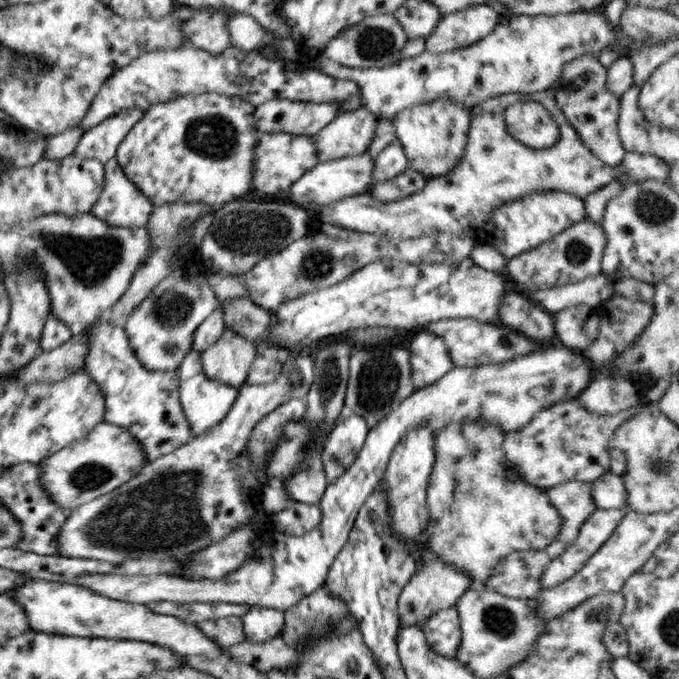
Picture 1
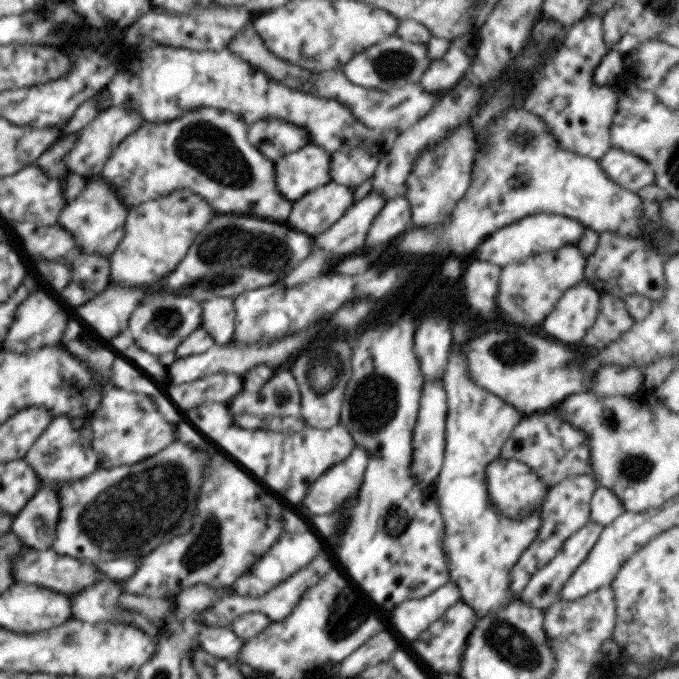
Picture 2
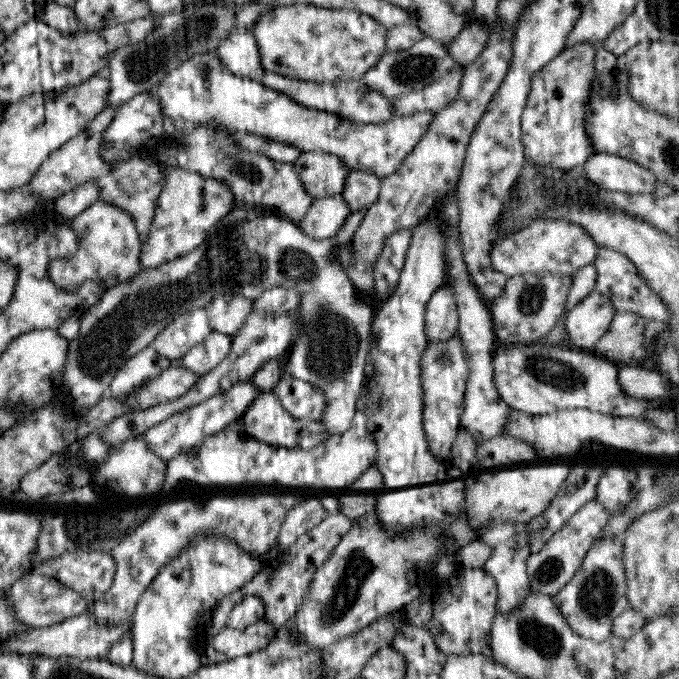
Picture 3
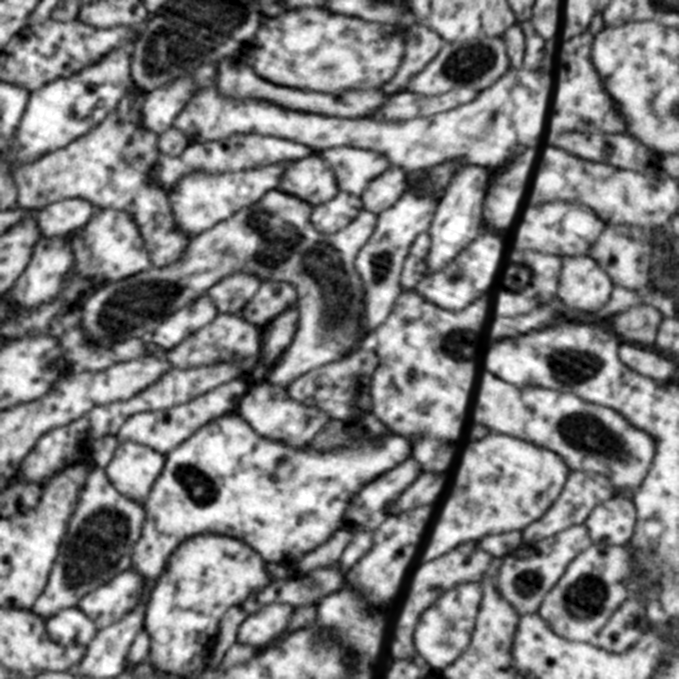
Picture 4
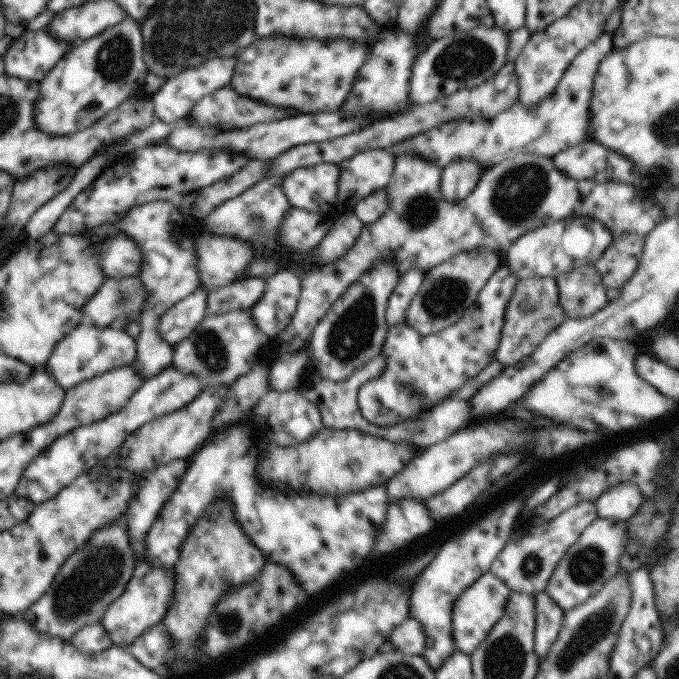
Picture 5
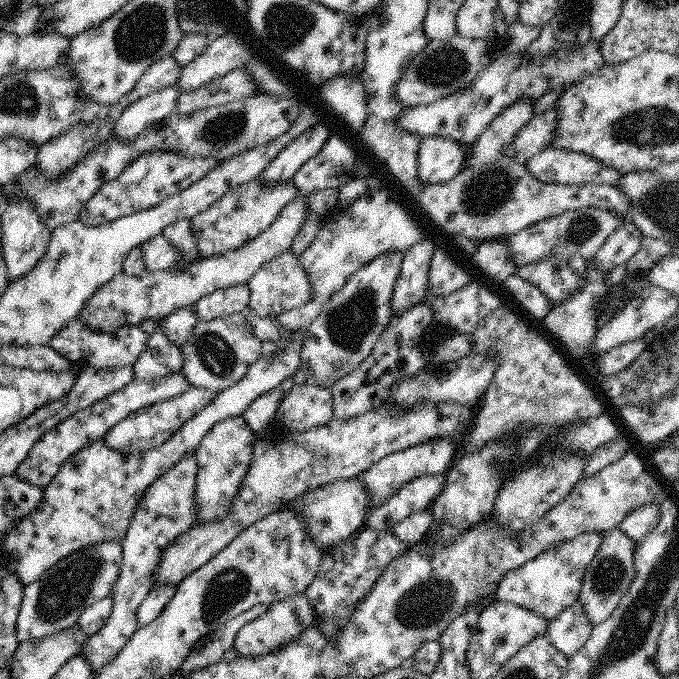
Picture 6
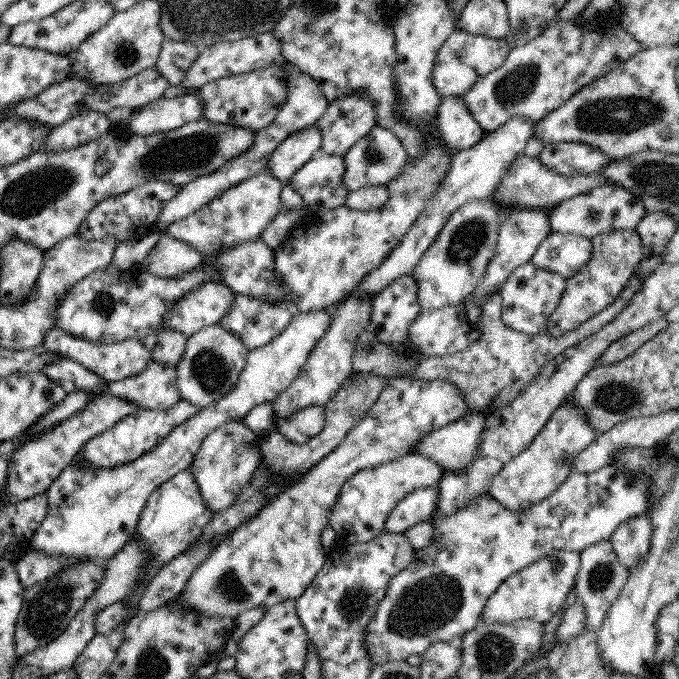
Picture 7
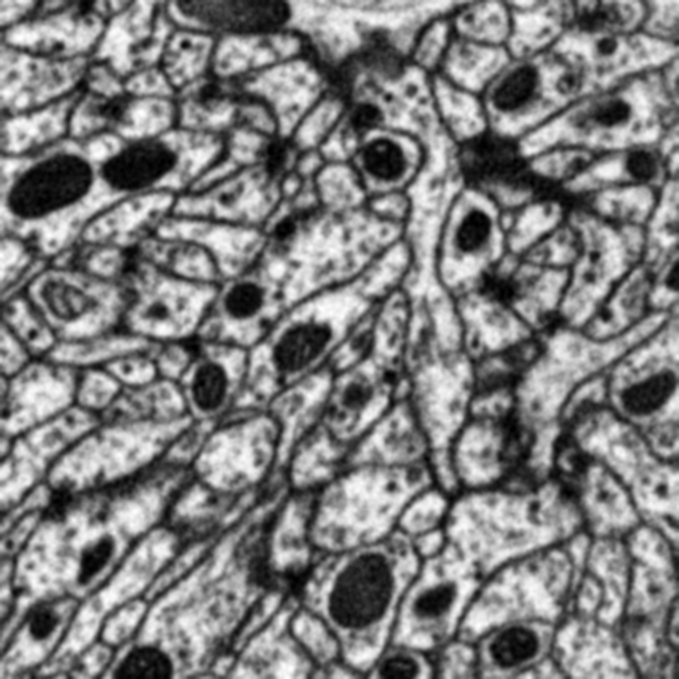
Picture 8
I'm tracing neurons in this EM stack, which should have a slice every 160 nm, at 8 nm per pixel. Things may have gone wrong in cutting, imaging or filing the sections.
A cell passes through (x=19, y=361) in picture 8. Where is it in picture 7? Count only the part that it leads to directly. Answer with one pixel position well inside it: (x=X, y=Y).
(x=13, y=328)

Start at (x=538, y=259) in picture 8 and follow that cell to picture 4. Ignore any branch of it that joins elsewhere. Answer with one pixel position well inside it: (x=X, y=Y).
(x=584, y=288)

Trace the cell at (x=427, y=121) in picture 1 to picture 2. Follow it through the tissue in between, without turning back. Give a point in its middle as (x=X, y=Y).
(x=441, y=177)

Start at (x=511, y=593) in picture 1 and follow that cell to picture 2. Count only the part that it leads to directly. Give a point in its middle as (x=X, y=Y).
(x=567, y=508)

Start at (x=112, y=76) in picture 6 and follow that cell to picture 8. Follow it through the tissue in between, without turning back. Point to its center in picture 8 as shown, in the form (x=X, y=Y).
(x=134, y=40)

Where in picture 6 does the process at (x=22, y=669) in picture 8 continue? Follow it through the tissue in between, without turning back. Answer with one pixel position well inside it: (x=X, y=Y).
(x=54, y=603)

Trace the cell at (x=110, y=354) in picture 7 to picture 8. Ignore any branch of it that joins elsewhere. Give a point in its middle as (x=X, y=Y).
(x=134, y=372)

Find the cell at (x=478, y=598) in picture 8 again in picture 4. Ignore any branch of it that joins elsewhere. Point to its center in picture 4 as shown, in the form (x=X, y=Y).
(x=526, y=576)

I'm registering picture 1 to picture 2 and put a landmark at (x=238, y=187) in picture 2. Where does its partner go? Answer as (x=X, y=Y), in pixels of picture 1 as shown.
(x=245, y=172)

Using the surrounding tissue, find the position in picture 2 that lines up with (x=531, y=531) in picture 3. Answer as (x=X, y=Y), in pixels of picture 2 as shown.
(x=523, y=555)

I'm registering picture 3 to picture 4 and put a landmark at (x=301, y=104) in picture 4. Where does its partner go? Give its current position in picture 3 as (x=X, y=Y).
(x=287, y=104)

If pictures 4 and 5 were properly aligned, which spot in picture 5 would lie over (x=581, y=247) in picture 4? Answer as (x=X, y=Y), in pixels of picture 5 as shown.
(x=584, y=266)

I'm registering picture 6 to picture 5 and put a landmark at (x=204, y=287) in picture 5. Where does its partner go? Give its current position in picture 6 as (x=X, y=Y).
(x=209, y=285)

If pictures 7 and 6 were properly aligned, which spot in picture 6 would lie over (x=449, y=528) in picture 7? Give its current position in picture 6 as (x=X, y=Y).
(x=457, y=521)

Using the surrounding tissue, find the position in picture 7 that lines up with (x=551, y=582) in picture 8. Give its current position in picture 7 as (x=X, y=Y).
(x=551, y=582)

